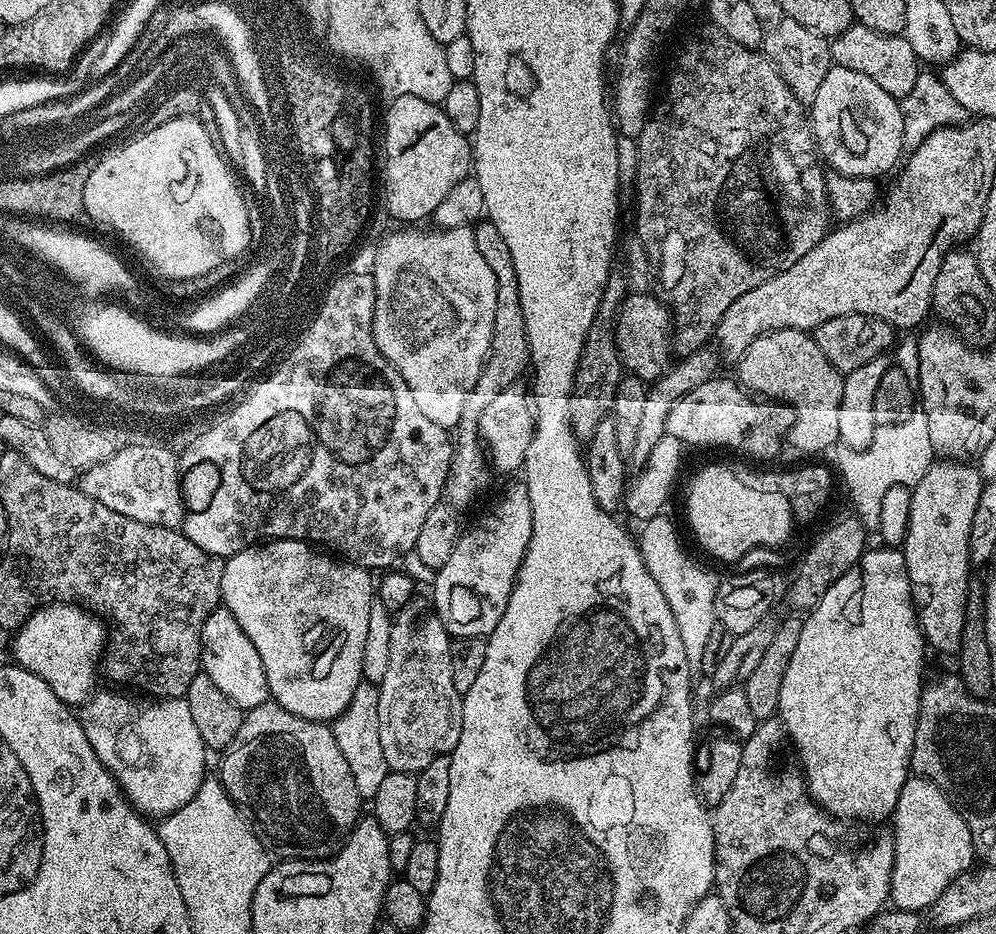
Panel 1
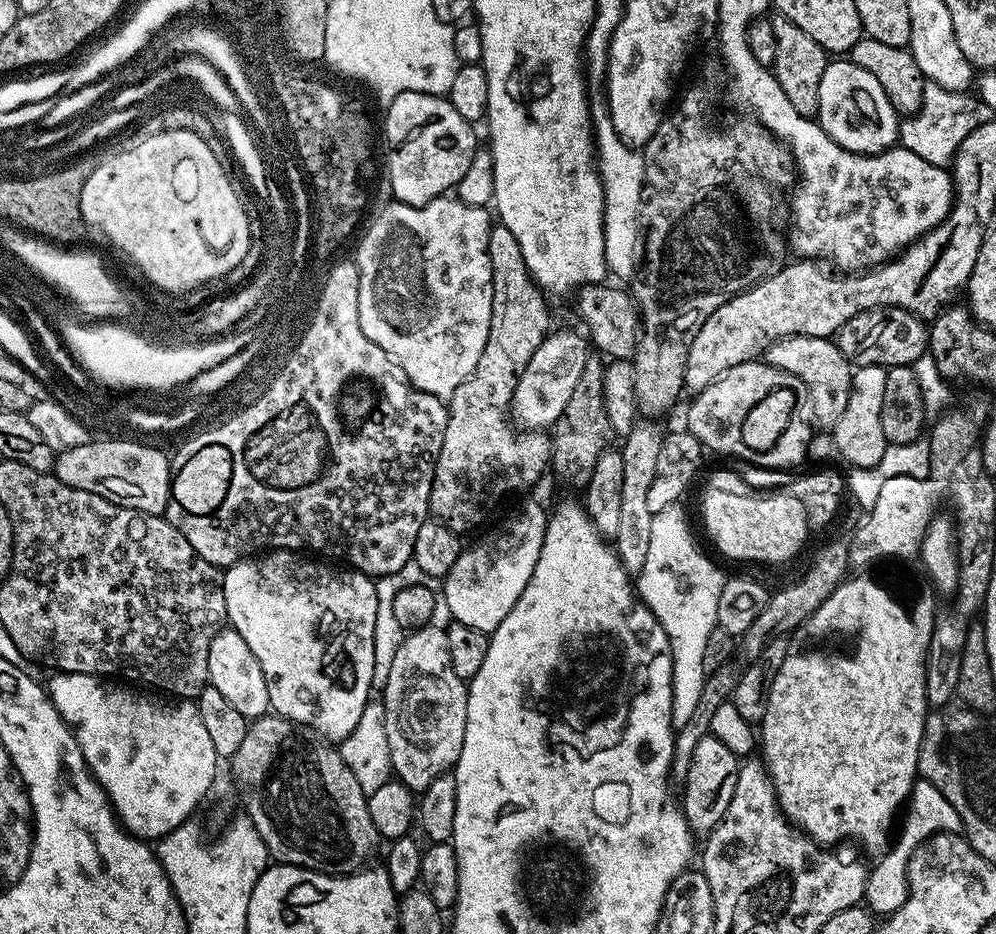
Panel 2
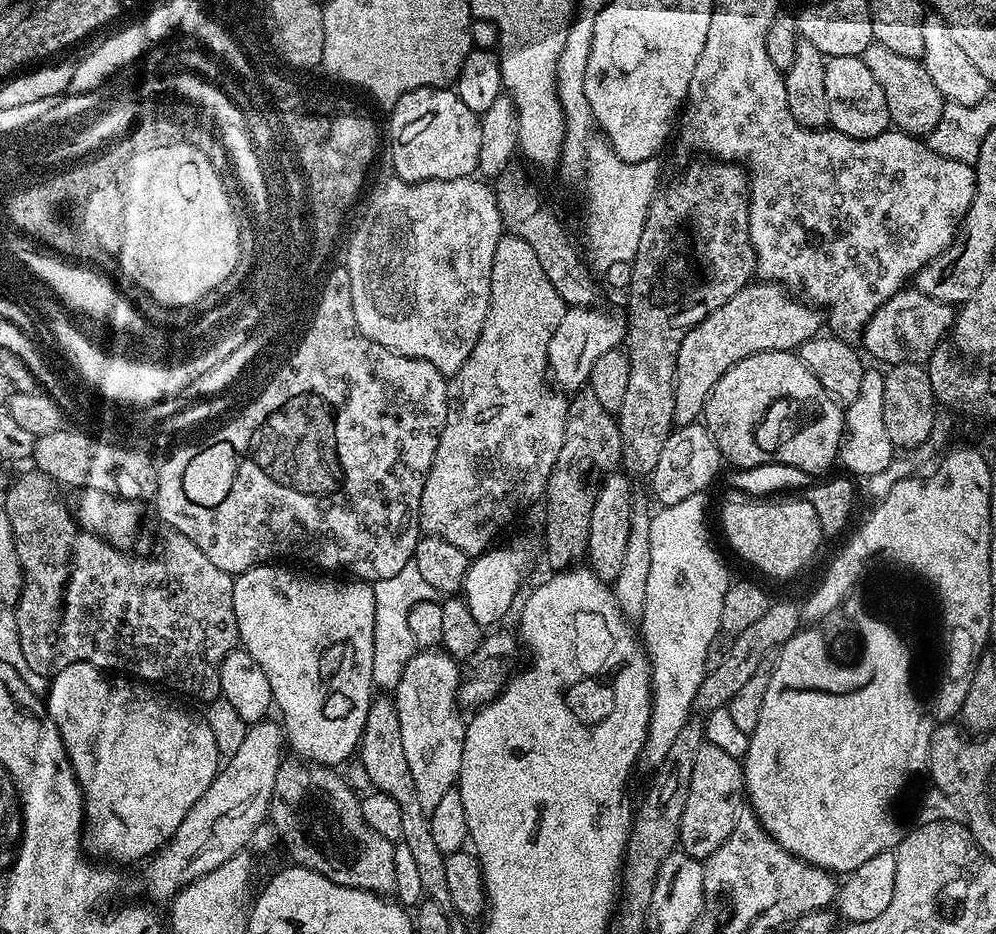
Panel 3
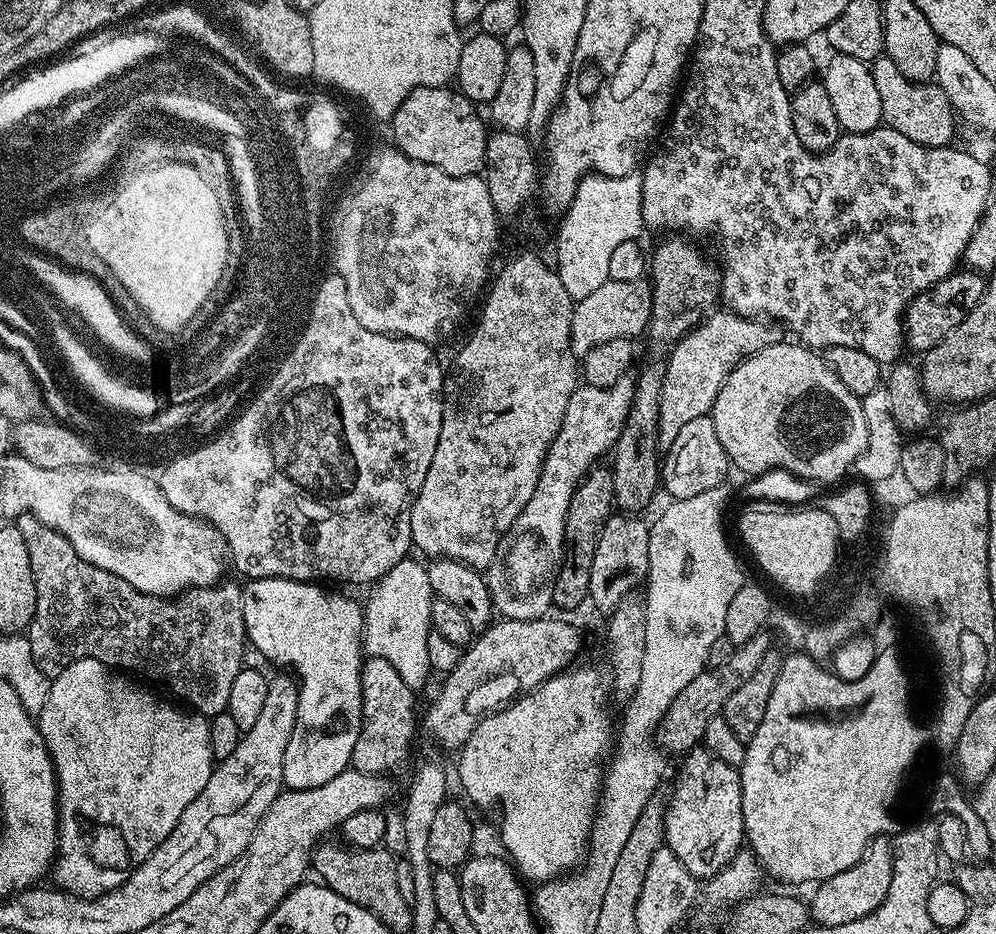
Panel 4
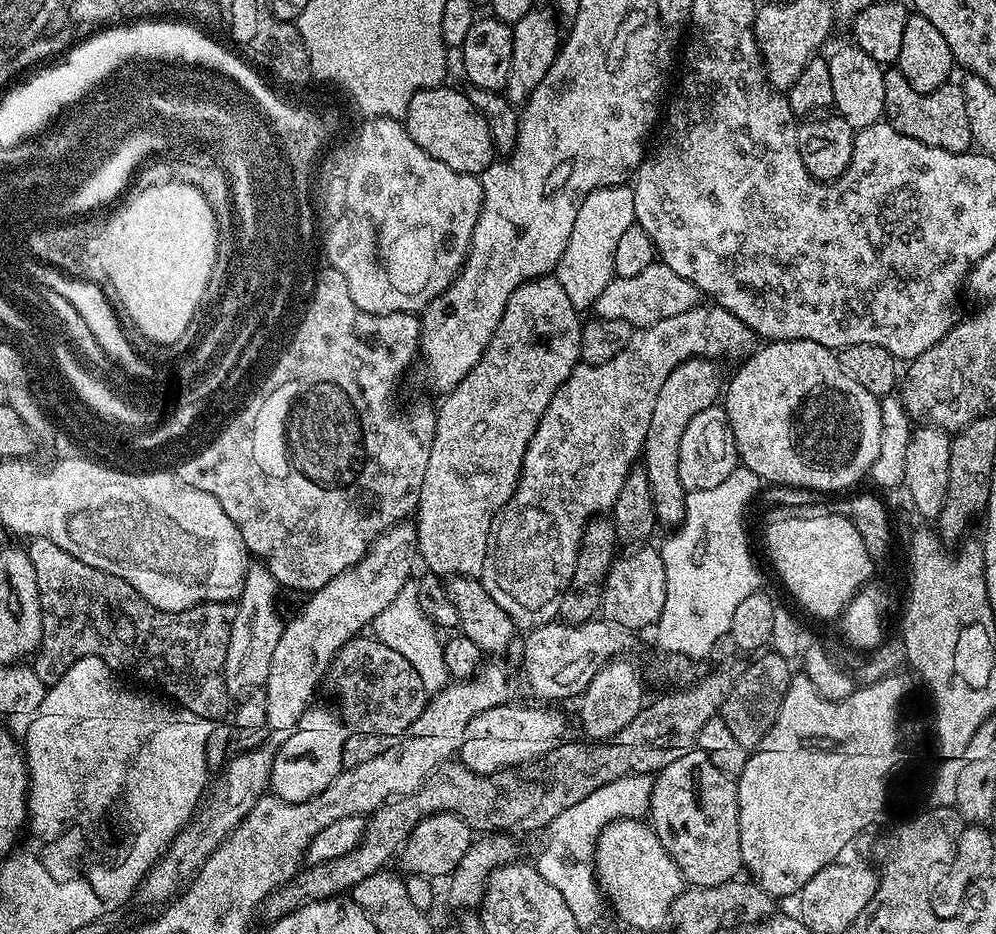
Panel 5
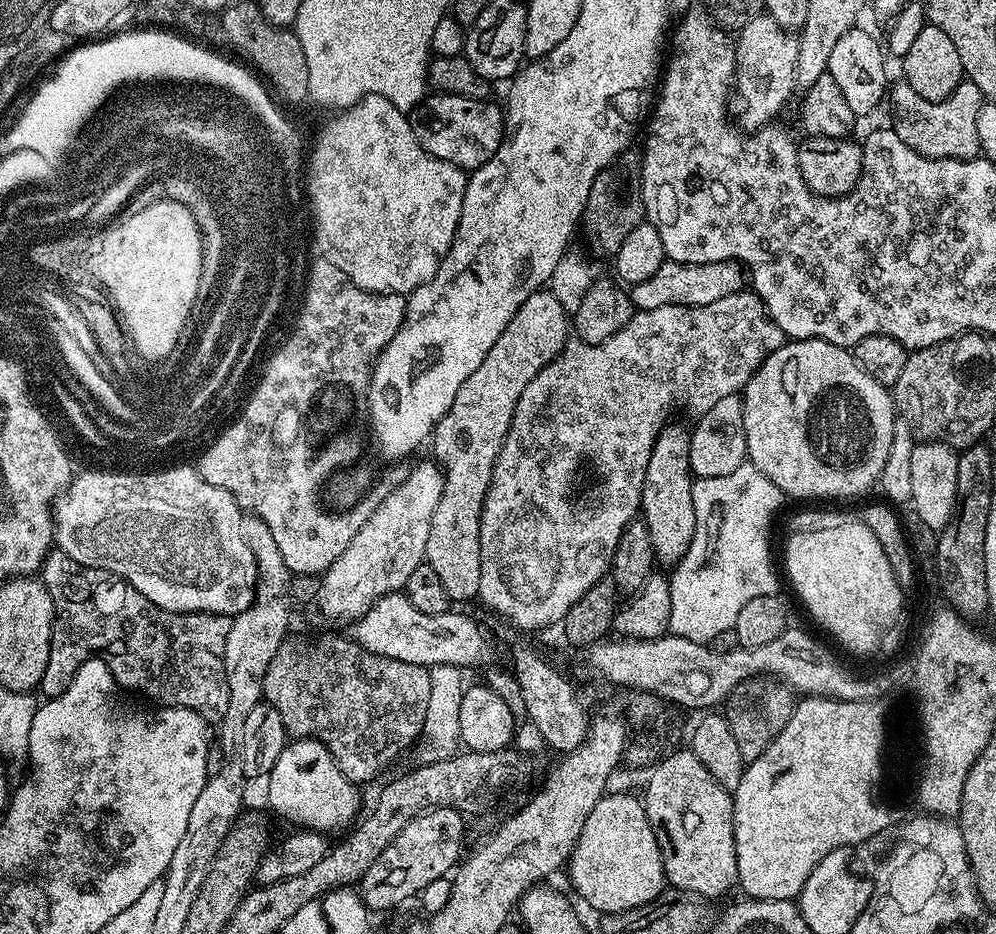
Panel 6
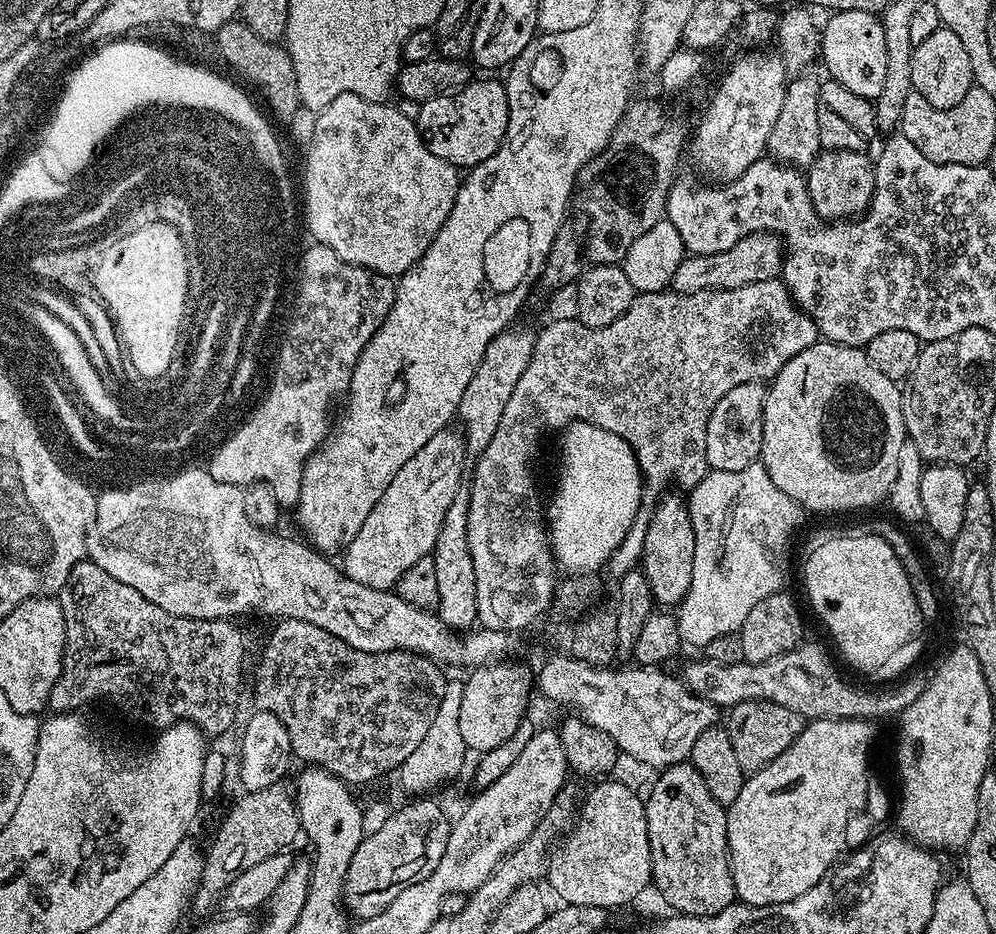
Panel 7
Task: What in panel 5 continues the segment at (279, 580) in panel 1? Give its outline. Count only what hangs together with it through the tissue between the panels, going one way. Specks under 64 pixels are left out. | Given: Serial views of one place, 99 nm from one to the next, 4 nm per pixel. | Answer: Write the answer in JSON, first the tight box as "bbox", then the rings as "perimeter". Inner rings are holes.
{"bbox":[269,706,345,802],"perimeter":[[[309,706],[302,714],[298,726],[289,736],[284,737],[284,743],[276,748],[273,768],[269,774],[271,795],[282,798],[286,802],[306,802],[330,782],[345,767],[344,762],[344,721],[335,711],[328,708]]]}

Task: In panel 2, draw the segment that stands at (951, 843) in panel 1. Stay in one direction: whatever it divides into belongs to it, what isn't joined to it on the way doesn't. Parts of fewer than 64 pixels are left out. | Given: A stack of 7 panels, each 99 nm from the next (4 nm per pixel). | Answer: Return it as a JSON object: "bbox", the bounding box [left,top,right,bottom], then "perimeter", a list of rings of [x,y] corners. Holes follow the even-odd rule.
{"bbox":[864,778,960,916],"perimeter":[[[920,778],[912,786],[912,792],[906,804],[902,830],[898,832],[893,844],[883,856],[869,869],[867,885],[864,887],[865,905],[878,916],[889,916],[908,900],[908,866],[914,850],[926,838],[935,833],[957,831],[960,826],[960,815],[946,796],[933,783]]]}

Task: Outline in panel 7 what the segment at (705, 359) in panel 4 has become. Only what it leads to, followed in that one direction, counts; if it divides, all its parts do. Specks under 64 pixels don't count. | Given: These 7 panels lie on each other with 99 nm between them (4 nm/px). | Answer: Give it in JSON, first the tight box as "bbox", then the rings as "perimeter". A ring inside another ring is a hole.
{"bbox":[642,496,694,606],"perimeter":[[[680,496],[662,497],[660,505],[648,520],[648,529],[642,532],[642,571],[649,583],[653,601],[660,606],[679,606],[683,602],[690,590],[690,578],[694,570],[694,526],[690,522],[685,497]]]}

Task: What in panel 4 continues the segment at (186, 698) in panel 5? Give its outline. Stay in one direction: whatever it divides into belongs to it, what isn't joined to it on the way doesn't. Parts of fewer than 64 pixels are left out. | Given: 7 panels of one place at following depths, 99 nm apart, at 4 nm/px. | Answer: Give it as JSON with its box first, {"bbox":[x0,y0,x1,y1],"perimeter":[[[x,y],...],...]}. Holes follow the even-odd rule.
{"bbox":[14,515,246,718],"perimeter":[[[27,515],[16,517],[14,523],[22,534],[22,542],[26,542],[26,554],[30,554],[30,570],[36,583],[36,605],[26,635],[30,654],[42,674],[54,678],[75,660],[93,656],[113,670],[137,672],[148,680],[165,684],[174,695],[185,700],[183,703],[189,709],[205,718],[228,710],[230,686],[234,686],[234,678],[238,678],[246,664],[244,594],[239,583],[221,582],[210,588],[190,588],[171,598],[148,596],[118,578],[118,574],[110,574],[83,560],[68,539],[46,526],[46,522]]]}

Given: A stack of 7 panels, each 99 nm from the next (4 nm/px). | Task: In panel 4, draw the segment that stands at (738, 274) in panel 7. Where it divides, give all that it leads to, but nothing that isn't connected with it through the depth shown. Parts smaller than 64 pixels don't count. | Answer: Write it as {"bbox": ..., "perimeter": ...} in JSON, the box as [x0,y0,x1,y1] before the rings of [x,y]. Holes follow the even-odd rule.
{"bbox":[570,279,652,358],"perimeter":[[[608,279],[605,284],[598,286],[594,294],[587,298],[575,301],[572,309],[572,321],[570,322],[570,342],[572,343],[572,355],[583,358],[588,351],[593,350],[596,344],[609,342],[610,339],[637,338],[648,332],[648,319],[652,317],[652,289],[643,279],[636,281],[614,281]]]}

